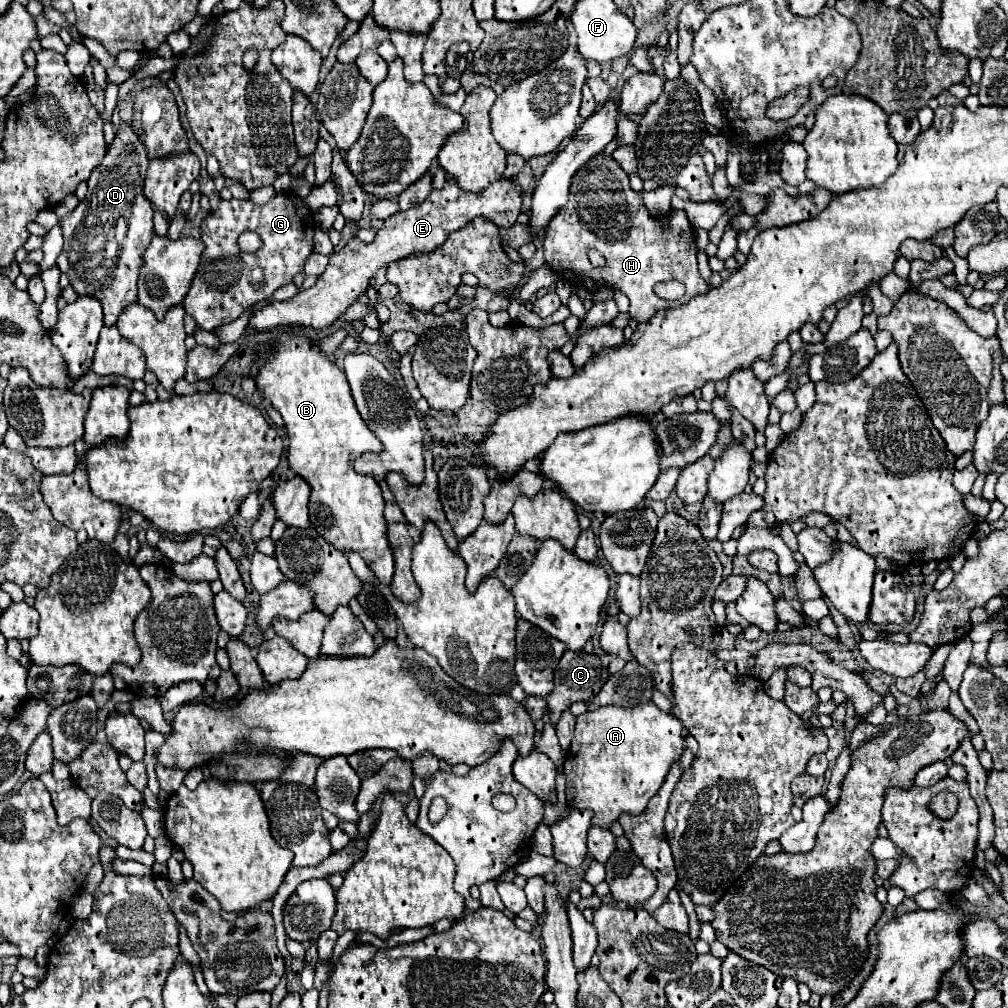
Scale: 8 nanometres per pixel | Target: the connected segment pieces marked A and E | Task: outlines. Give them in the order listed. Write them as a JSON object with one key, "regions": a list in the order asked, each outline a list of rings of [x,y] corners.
{"regions":[[[[653,702],[633,708],[607,706],[577,718],[575,738],[565,756],[567,806],[593,810],[593,824],[609,828],[621,812],[641,814],[663,784],[669,766],[683,752],[683,726]]],[[[447,180],[445,186],[441,190],[433,188],[431,194],[421,202],[421,204],[415,204],[411,206],[407,212],[397,212],[393,214],[381,230],[377,230],[377,236],[371,244],[363,244],[359,238],[351,238],[341,250],[333,250],[331,256],[329,256],[329,264],[325,268],[325,272],[319,276],[319,280],[315,282],[315,286],[307,288],[307,290],[301,290],[299,294],[295,294],[293,298],[289,300],[283,300],[283,302],[269,302],[263,310],[255,312],[249,320],[249,328],[247,332],[251,330],[273,330],[273,328],[281,328],[281,326],[289,326],[289,324],[303,324],[303,326],[313,326],[317,330],[321,328],[327,328],[329,324],[333,324],[349,304],[353,304],[357,300],[357,296],[361,296],[365,292],[365,288],[369,286],[369,280],[375,276],[375,272],[383,266],[387,266],[389,262],[393,260],[399,260],[399,258],[405,258],[413,252],[431,252],[435,250],[437,246],[441,246],[447,236],[459,228],[463,228],[469,220],[473,220],[475,216],[485,216],[489,218],[491,222],[495,222],[499,228],[509,228],[515,224],[519,212],[521,212],[521,202],[523,202],[523,190],[521,186],[517,184],[517,180],[495,180],[493,184],[489,184],[487,190],[483,192],[463,192],[455,180]]]]}

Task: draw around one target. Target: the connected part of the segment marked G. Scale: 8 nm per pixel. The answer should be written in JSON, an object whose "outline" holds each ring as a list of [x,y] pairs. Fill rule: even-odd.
{"outline":[[[277,194],[275,200],[263,206],[257,206],[251,200],[221,200],[219,208],[201,224],[205,250],[195,280],[183,300],[185,312],[193,316],[203,330],[213,330],[233,322],[253,302],[267,300],[279,286],[289,284],[293,276],[303,270],[305,258],[313,252],[313,230],[315,224],[309,208],[293,194]],[[245,230],[257,232],[261,240],[265,240],[257,252],[257,268],[247,268],[247,264],[227,264],[227,258],[241,254],[237,241]]]}

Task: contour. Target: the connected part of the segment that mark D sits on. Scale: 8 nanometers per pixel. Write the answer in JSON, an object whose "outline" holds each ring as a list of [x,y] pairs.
{"outline":[[[119,122],[115,140],[107,148],[107,154],[103,156],[101,164],[89,176],[89,190],[85,200],[67,218],[61,220],[65,244],[57,258],[57,266],[61,268],[61,272],[65,272],[71,278],[71,286],[79,296],[87,294],[101,300],[105,324],[115,324],[123,308],[137,300],[137,270],[141,264],[141,254],[145,252],[153,236],[153,208],[151,202],[143,196],[143,180],[147,164],[149,164],[147,150],[143,148],[139,136],[135,136],[135,130],[131,130],[131,122]]]}

